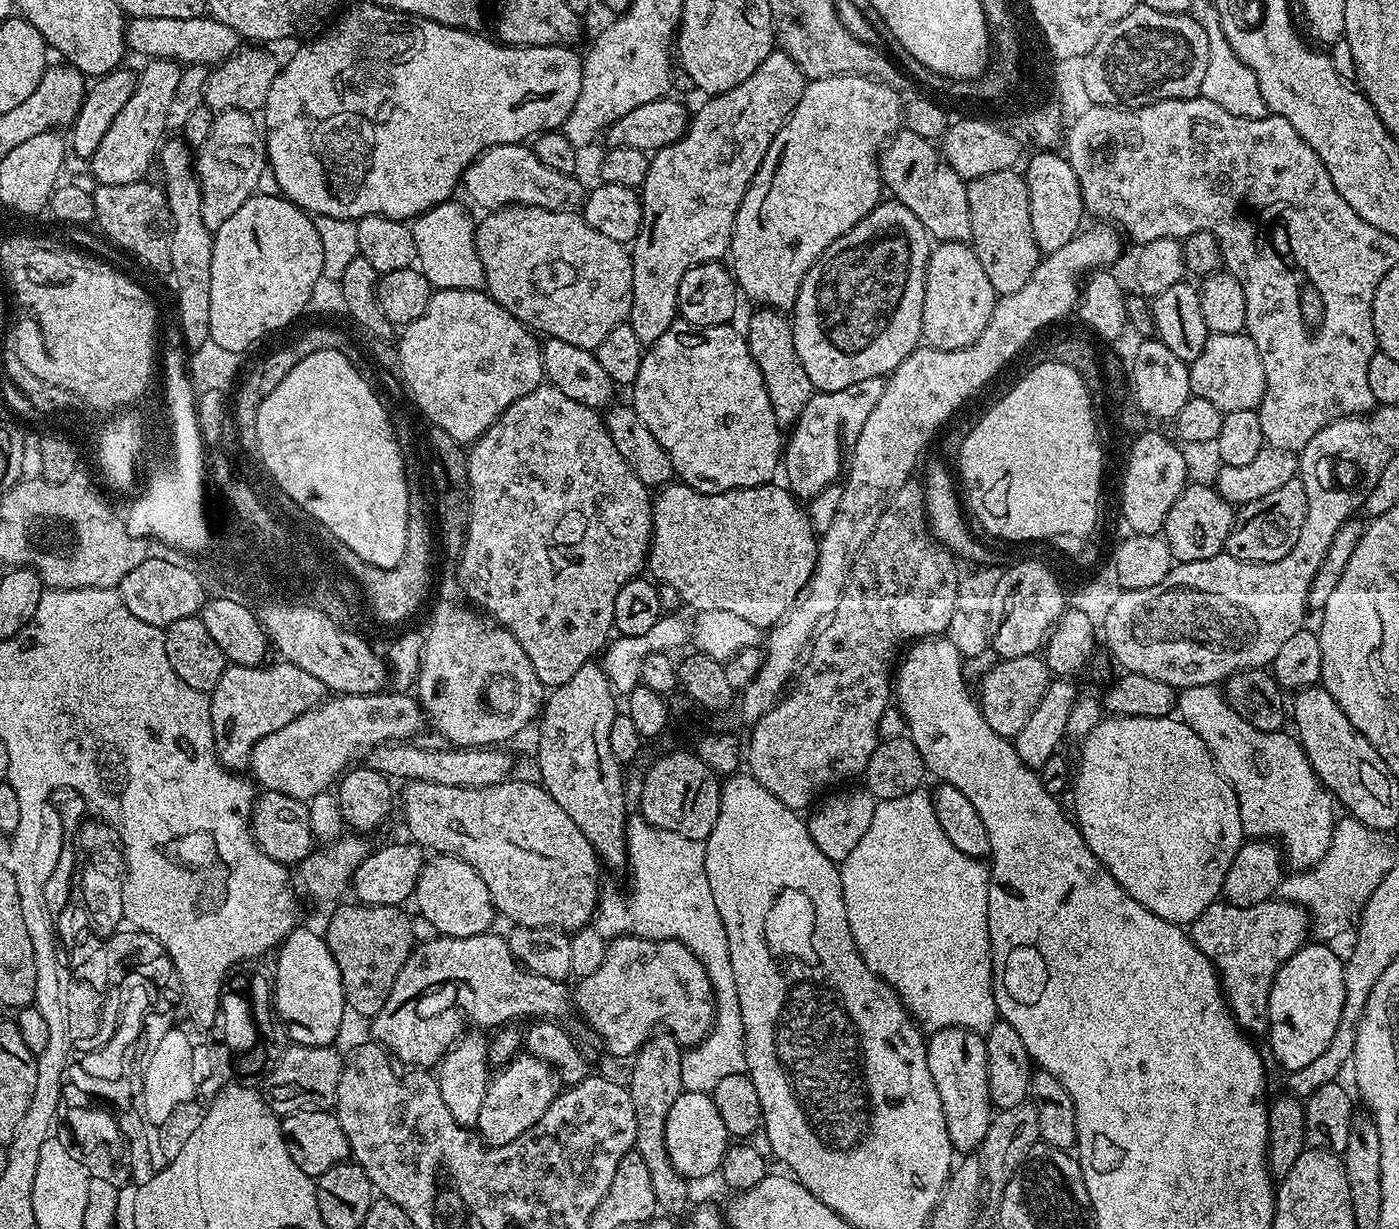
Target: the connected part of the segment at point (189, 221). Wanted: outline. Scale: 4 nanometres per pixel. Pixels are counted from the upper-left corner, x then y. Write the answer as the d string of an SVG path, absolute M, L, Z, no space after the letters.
M165 139L158 153L158 168L164 171L162 187L172 215L170 246L171 279L176 279L176 316L180 333L189 349L196 349L210 334L210 262L214 258L213 229L202 222L200 181L194 175L194 152L183 139Z

